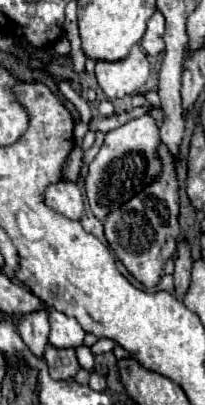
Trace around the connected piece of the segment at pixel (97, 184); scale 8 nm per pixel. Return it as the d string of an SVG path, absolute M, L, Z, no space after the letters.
M148 114L106 132L104 144L96 158L90 162L88 176L84 180L90 208L98 220L104 220L112 210L120 208L160 174L160 158L156 154L158 142L158 126Z

